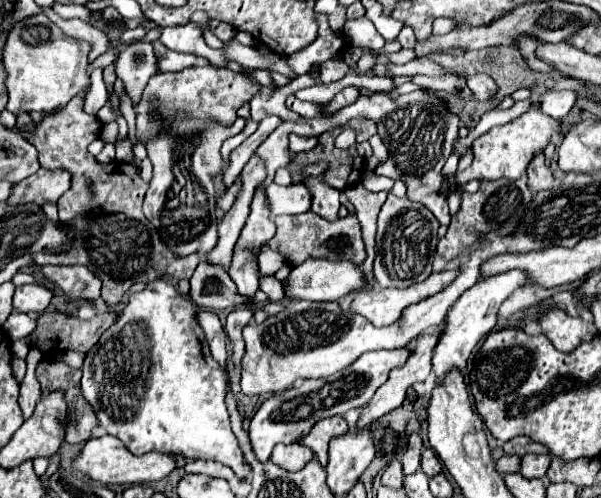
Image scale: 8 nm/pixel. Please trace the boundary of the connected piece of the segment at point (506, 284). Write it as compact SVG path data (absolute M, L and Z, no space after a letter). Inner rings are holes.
M507 271L501 275L493 275L483 279L481 283L475 283L471 289L467 289L447 311L445 321L443 321L443 333L439 335L439 341L435 345L433 351L433 373L437 377L437 381L441 383L443 377L451 371L451 369L459 369L465 371L467 367L467 359L471 355L471 351L475 349L475 345L495 327L495 315L499 305L517 289L523 287L527 283L525 273L521 271Z

